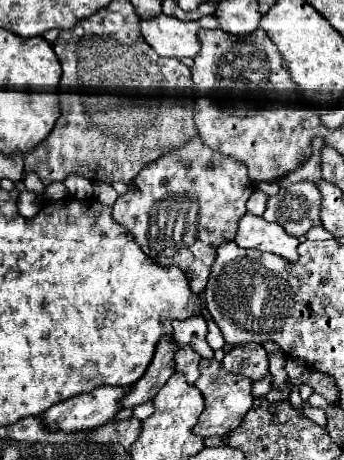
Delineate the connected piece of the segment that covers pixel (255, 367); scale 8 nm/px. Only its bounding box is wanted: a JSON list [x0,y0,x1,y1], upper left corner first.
[222,344,268,380]

